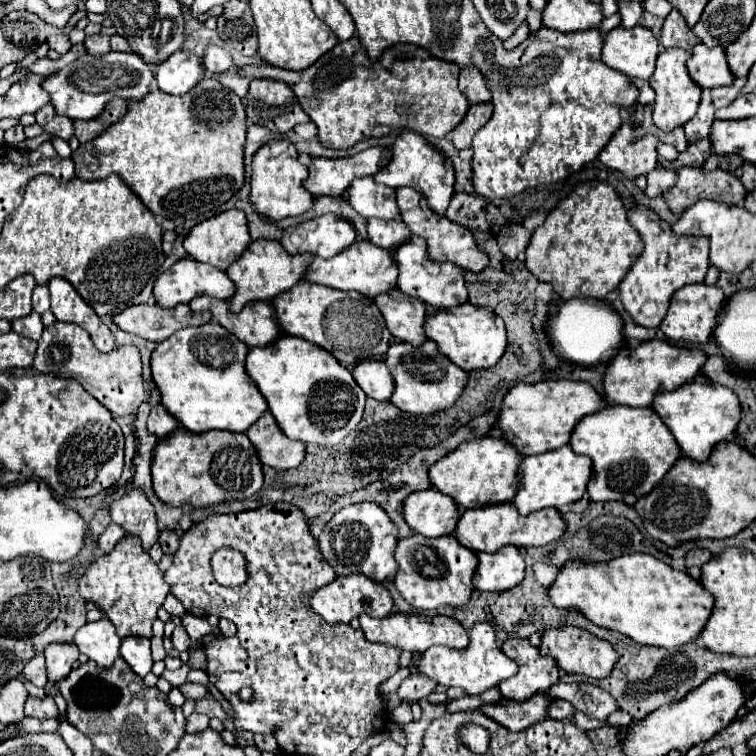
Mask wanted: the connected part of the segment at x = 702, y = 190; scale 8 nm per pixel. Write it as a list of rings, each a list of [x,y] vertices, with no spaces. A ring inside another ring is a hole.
[[[685,167],[679,171],[677,183],[663,193],[669,209],[673,213],[681,213],[689,209],[699,199],[713,199],[719,203],[741,205],[745,199],[747,189],[741,181],[723,169],[703,171],[701,167]]]

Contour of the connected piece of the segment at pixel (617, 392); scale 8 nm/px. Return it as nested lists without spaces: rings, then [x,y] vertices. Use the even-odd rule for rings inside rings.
[[[659,339],[645,341],[635,349],[627,347],[615,355],[615,359],[609,363],[605,371],[605,381],[603,381],[605,395],[609,403],[629,405],[629,407],[651,407],[657,391],[659,393],[673,391],[679,385],[693,381],[699,375],[705,357],[707,355],[703,351],[677,347]]]

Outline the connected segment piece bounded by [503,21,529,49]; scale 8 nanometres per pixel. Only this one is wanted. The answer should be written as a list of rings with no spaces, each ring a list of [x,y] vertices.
[[[524,21],[513,35],[503,42],[503,45],[506,49],[514,49],[519,44],[521,44],[528,37],[528,24]]]

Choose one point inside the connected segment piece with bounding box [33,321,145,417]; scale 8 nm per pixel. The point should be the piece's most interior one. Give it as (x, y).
(114, 379)

